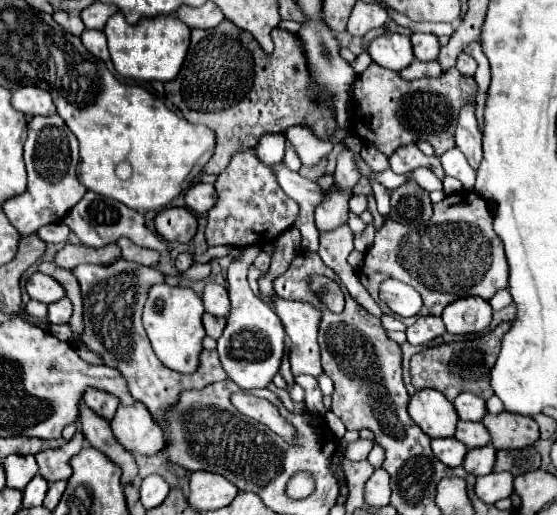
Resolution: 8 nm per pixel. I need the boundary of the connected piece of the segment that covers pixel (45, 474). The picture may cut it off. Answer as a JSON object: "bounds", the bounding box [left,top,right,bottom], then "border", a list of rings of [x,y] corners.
{"bounds":[36,430,84,482],"border":[[[78,430],[74,434],[74,438],[70,442],[66,442],[62,448],[56,450],[44,450],[36,456],[38,468],[40,468],[40,476],[48,482],[56,482],[56,480],[68,480],[72,474],[72,468],[68,464],[68,460],[78,454],[82,450],[84,438],[82,432]]]}

